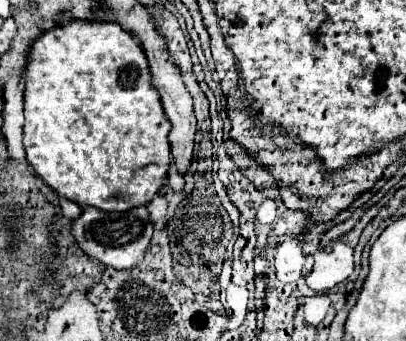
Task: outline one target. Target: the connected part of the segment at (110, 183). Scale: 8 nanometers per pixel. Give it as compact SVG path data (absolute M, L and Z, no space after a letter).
M72 20L66 26L54 26L46 34L42 34L32 48L32 58L26 66L24 72L24 148L26 148L26 158L28 164L34 168L36 176L40 177L54 192L60 196L74 200L78 206L94 206L104 212L128 212L130 208L148 204L162 188L168 178L168 168L170 168L170 144L168 144L168 134L170 134L170 122L164 114L160 96L156 88L152 86L152 74L148 68L148 60L140 44L122 30L120 24L116 22L88 22L88 20Z

